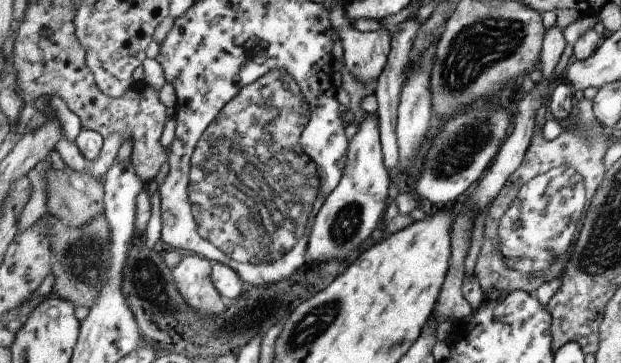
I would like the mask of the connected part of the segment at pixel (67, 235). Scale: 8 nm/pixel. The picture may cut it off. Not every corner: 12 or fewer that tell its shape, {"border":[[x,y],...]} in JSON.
{"border":[[49,211],[52,292],[93,307],[113,259],[107,215],[72,227]]}

